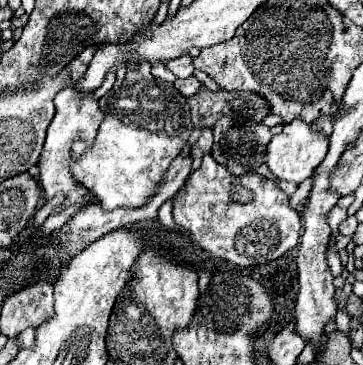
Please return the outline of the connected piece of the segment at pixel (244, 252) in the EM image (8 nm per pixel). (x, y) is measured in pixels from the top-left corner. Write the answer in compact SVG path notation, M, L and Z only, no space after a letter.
M210 153L202 157L202 167L192 171L186 185L176 193L174 221L188 229L192 241L204 251L240 267L262 265L282 257L298 245L302 231L300 215L290 207L290 197L274 181L258 173L236 177L216 163Z

